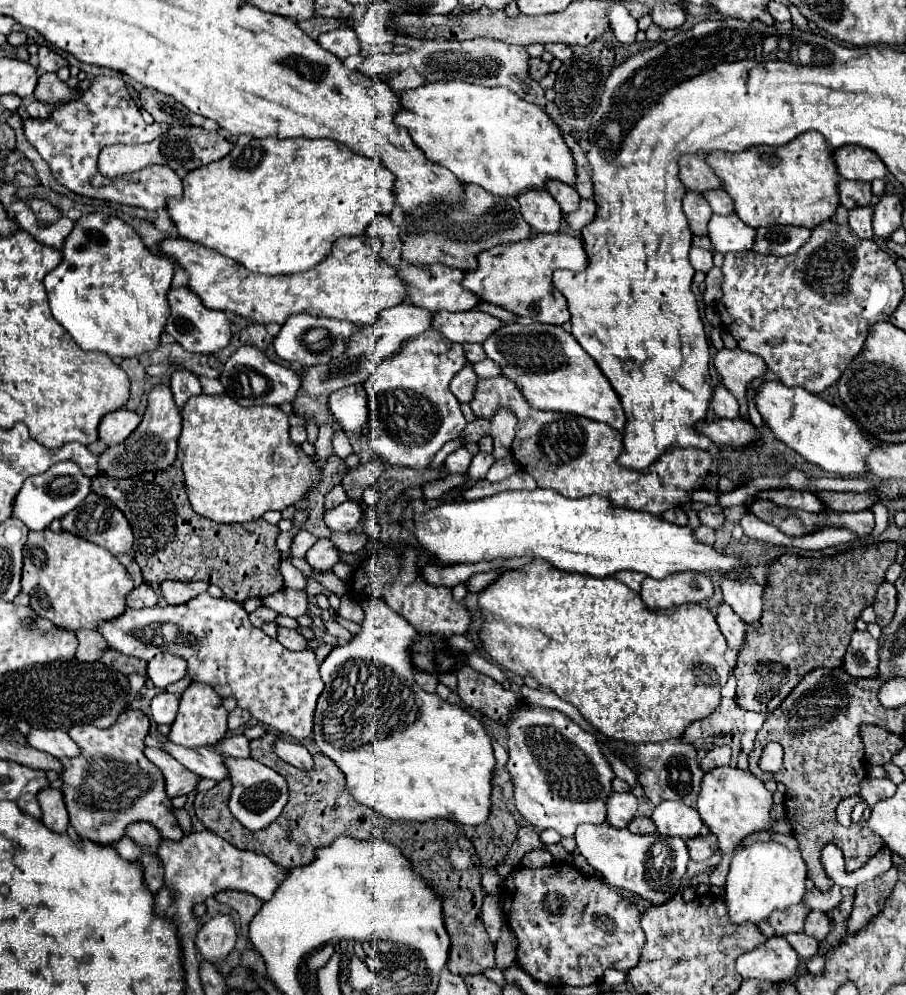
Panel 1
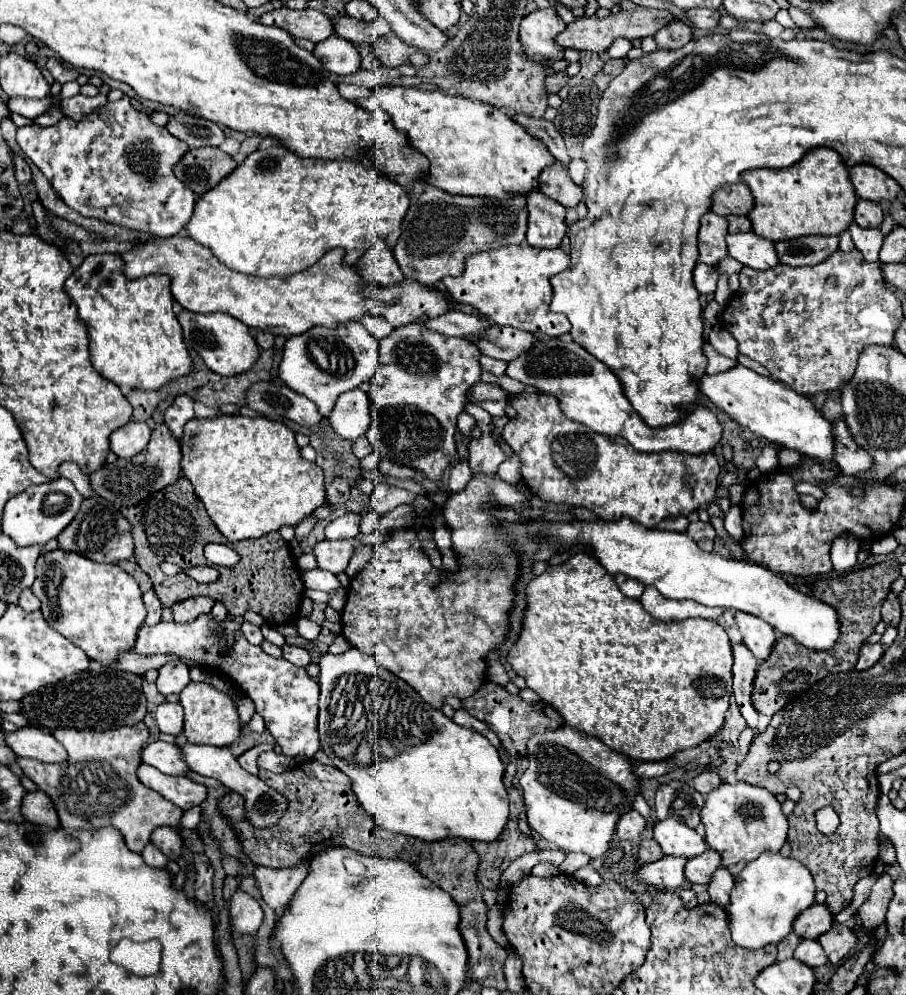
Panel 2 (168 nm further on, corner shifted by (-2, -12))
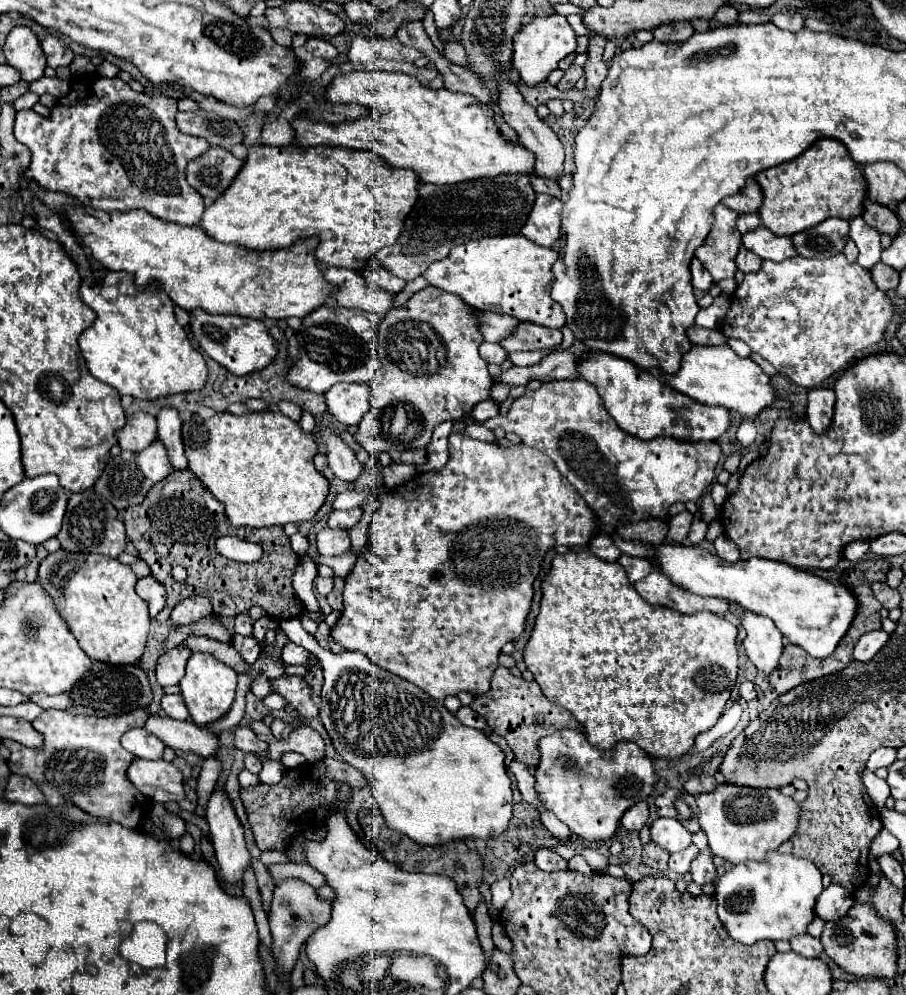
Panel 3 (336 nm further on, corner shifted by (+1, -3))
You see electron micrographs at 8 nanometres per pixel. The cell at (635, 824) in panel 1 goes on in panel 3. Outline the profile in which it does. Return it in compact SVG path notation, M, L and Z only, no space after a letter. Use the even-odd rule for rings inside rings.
M644 844L642 848L642 862L660 870L660 872L666 872L666 860L668 860L668 852L664 852L664 848L660 848L658 844Z

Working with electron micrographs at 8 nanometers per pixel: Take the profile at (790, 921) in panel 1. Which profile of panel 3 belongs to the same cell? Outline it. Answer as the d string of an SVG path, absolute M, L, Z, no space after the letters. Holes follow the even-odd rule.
M830 884L822 890L820 898L816 900L816 916L824 922L836 922L840 920L848 908L854 904L854 898L850 892L846 892L838 884Z

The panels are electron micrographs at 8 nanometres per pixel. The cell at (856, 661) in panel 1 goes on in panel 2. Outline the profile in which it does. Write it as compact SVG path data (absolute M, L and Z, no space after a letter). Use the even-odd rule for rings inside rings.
M865 643L863 647L861 647L861 653L859 653L859 661L857 661L857 669L859 671L863 671L863 669L869 669L869 667L873 667L879 659L881 659L881 655L883 655L883 645L879 645L879 643Z

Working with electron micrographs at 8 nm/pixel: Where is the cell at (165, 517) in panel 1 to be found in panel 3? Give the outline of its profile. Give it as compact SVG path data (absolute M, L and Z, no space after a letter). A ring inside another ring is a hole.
M190 470L172 472L166 480L150 488L142 504L126 508L124 526L126 526L128 540L138 550L140 558L150 566L152 576L160 580L160 584L164 584L168 592L168 602L164 610L156 616L158 622L166 622L172 608L180 600L196 594L206 596L214 606L214 614L220 618L238 616L242 612L248 612L252 606L264 608L266 614L276 620L296 618L304 610L304 604L300 602L300 598L292 588L292 574L296 572L300 556L290 548L290 540L284 534L284 530L280 526L268 526L268 528L230 526L224 514L224 506L214 500L214 496L202 486L202 482ZM224 534L260 544L264 550L262 558L252 564L240 564L240 562L230 562L228 558L222 558L210 546L218 536L224 536ZM152 542L166 544L170 548L170 556L158 558L152 550ZM176 564L188 572L188 578L184 582L176 582L170 574Z

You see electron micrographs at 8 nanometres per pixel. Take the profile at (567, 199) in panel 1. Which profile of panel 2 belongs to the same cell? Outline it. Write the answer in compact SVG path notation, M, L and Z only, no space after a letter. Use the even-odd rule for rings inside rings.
M561 163L547 167L539 175L539 191L559 201L563 207L575 207L583 199L581 187L573 183L573 179L569 177L569 173Z

